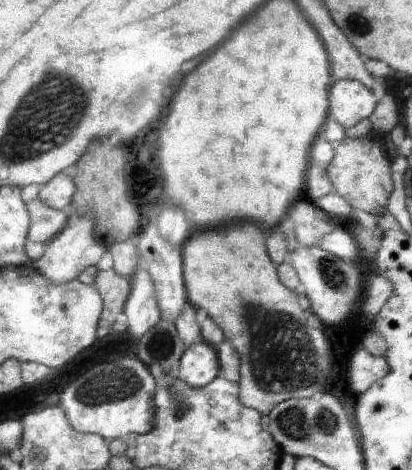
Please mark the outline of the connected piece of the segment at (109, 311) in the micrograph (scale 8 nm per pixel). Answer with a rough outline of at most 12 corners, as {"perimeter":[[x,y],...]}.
{"perimeter":[[98,270],[97,291],[106,300],[100,328],[123,317],[131,282],[110,270]]}

